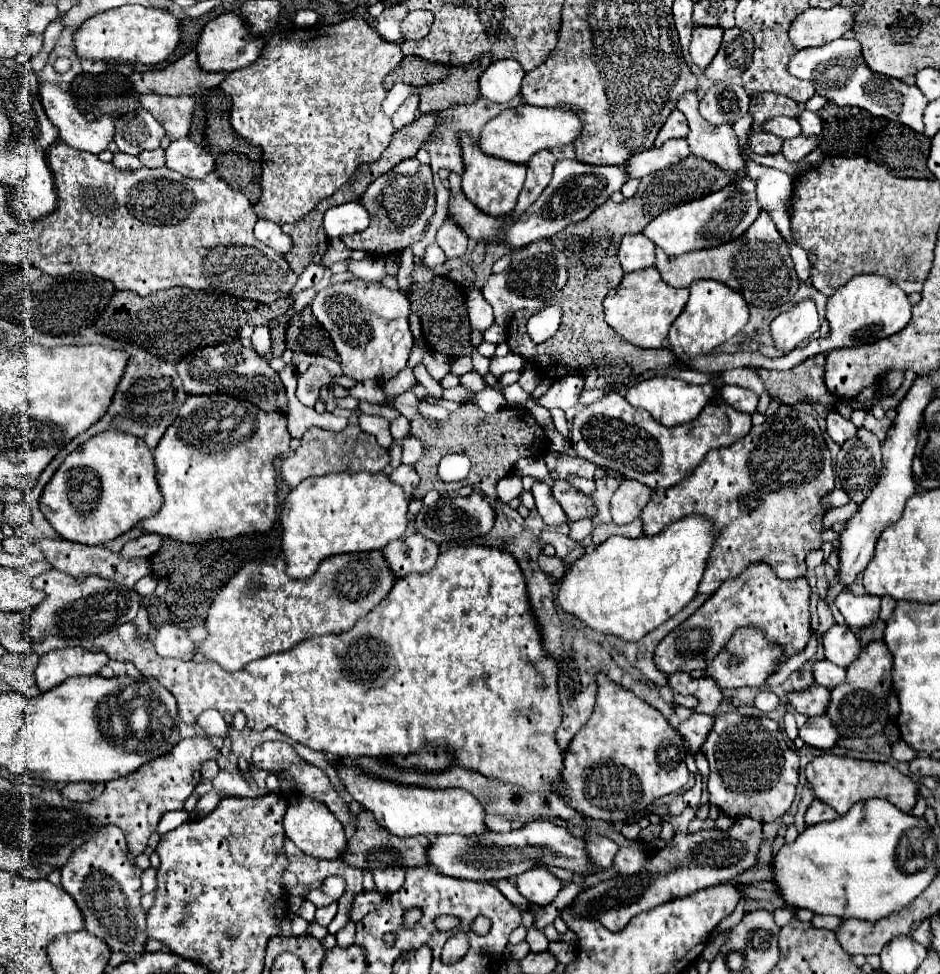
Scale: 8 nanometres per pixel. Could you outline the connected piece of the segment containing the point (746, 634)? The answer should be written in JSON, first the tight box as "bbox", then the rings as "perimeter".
{"bbox":[706,626,784,690],"perimeter":[[[748,626],[748,628],[738,628],[728,644],[718,652],[718,656],[712,660],[712,664],[708,666],[706,674],[716,678],[720,688],[726,690],[734,690],[740,686],[748,686],[748,688],[756,688],[762,686],[766,682],[768,676],[772,676],[780,664],[780,658],[784,656],[784,650],[780,644],[772,642],[766,638],[766,632],[756,628],[756,626]]]}

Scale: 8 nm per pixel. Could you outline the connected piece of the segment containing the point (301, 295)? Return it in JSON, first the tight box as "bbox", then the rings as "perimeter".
{"bbox":[294,288,316,312],"perimeter":[[[308,288],[308,290],[298,292],[298,294],[296,294],[296,302],[294,302],[294,310],[296,310],[296,312],[300,312],[302,308],[310,306],[310,304],[312,304],[314,294],[316,294],[316,292],[314,292],[314,288]]]}

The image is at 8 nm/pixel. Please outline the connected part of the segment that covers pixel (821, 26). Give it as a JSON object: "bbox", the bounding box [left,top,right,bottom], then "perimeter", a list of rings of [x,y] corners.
{"bbox":[790,4,854,50],"perimeter":[[[842,4],[832,6],[830,10],[808,8],[790,26],[790,40],[798,50],[822,46],[842,38],[852,26],[854,12]]]}

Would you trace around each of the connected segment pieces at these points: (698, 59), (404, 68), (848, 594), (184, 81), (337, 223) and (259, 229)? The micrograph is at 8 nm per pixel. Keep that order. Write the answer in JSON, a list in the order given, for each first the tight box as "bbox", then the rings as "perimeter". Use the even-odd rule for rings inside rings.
[{"bbox":[690,26,724,70],"perimeter":[[[716,26],[714,28],[694,28],[692,42],[690,42],[690,56],[696,66],[704,70],[712,62],[712,58],[716,56],[720,48],[722,34],[724,30],[720,26],[718,28]]]},{"bbox":[384,56,448,90],"perimeter":[[[406,56],[402,64],[398,64],[386,78],[384,78],[384,88],[390,90],[394,82],[406,82],[410,86],[424,86],[428,82],[440,82],[442,78],[448,76],[448,66],[444,64],[434,64],[426,62],[424,58],[418,56]]]},{"bbox":[834,590,880,630],"perimeter":[[[842,590],[836,596],[834,604],[838,606],[840,614],[846,618],[846,622],[852,630],[872,624],[880,612],[880,598],[878,596],[870,596],[870,594],[856,596],[852,590]]]},{"bbox":[130,50,228,96],"perimeter":[[[196,50],[188,52],[174,64],[162,70],[146,70],[134,72],[130,76],[136,92],[140,94],[164,94],[164,96],[180,96],[180,94],[196,94],[206,88],[216,88],[228,74],[210,74],[198,66]]]},{"bbox":[324,202,370,238],"perimeter":[[[348,202],[330,208],[324,214],[324,230],[328,238],[342,238],[346,234],[356,234],[366,230],[370,224],[370,214],[360,202]]]},{"bbox":[254,218,290,254],"perimeter":[[[260,218],[256,222],[256,228],[254,228],[254,236],[264,242],[266,246],[274,248],[278,254],[286,254],[290,250],[290,238],[280,230],[280,226],[276,222],[270,222],[270,220],[264,220]]]}]

